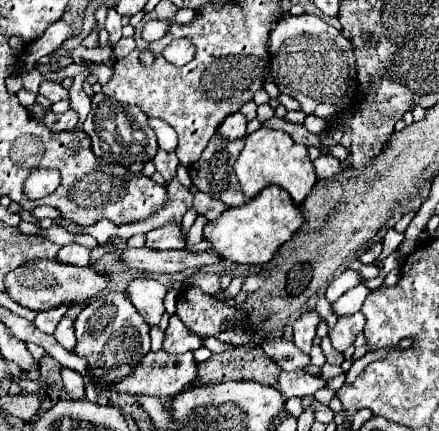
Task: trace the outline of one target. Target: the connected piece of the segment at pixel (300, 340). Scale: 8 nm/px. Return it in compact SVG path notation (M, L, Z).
M309 310L293 322L293 332L295 332L293 342L305 354L309 354L309 350L311 350L311 340L315 338L315 330L317 330L319 322L323 322L323 318L317 314L317 310Z

